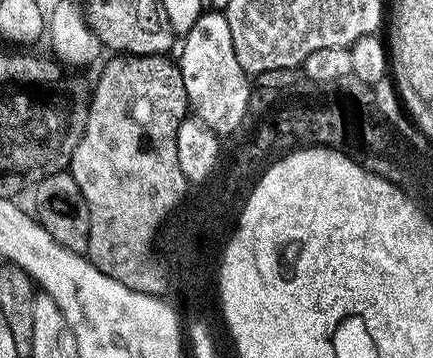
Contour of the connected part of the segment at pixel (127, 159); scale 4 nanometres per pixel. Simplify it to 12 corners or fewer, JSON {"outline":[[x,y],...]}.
{"outline":[[114,56],[68,172],[91,264],[162,296],[150,238],[182,198],[185,84]]}

